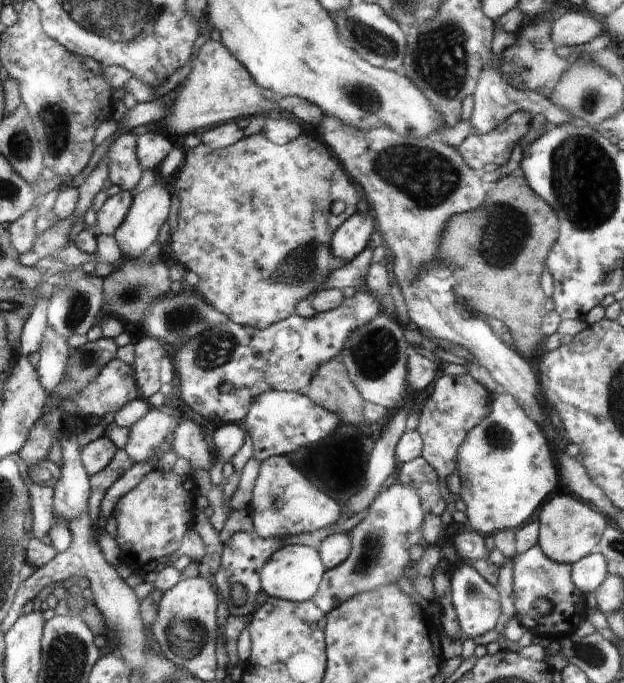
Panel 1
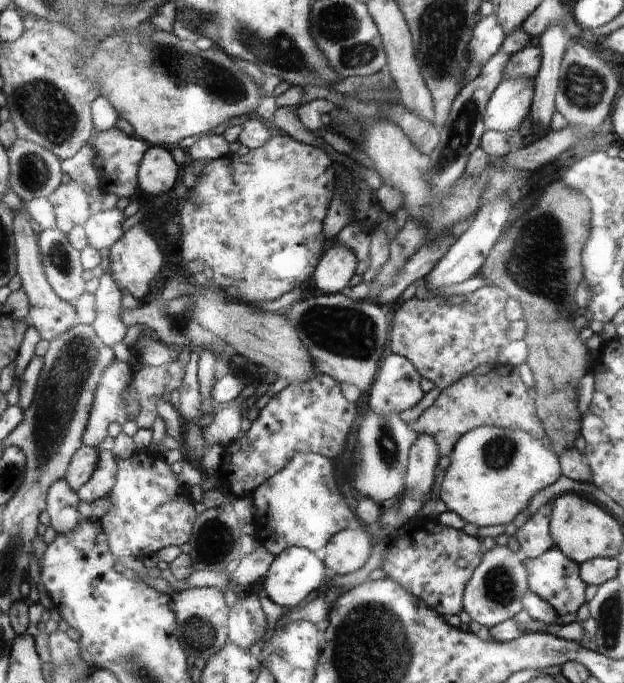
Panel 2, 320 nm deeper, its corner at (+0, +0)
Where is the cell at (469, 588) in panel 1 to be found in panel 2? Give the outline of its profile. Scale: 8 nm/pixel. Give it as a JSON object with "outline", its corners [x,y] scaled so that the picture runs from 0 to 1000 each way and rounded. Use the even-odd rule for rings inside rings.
{"outline":[[[795,798],[774,810],[742,867],[742,892],[771,915],[804,914],[837,893],[838,876],[848,864],[848,837],[840,818],[814,798]]]}

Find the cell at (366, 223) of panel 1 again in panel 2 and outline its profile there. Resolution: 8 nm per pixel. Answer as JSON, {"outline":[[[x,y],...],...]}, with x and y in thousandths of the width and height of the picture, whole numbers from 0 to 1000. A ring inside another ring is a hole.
{"outline":[[[535,354],[519,370],[519,378],[513,379],[511,392],[505,395],[503,413],[511,428],[527,432],[548,428],[567,404],[571,388],[572,378],[561,363]]]}

